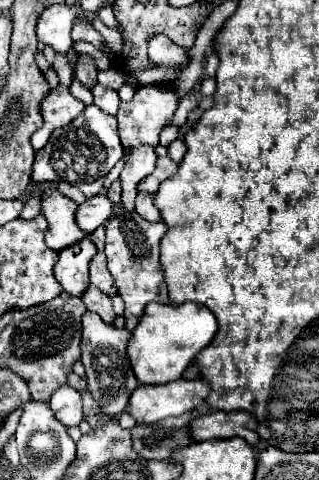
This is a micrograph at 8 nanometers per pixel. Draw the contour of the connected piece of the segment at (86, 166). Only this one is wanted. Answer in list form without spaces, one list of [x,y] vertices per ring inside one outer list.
[[[88,105],[80,117],[76,117],[70,125],[66,127],[60,127],[56,129],[46,147],[42,151],[36,153],[36,161],[34,161],[34,171],[32,171],[32,179],[34,181],[54,181],[54,183],[60,183],[60,181],[68,181],[72,185],[76,183],[92,183],[96,181],[96,191],[100,193],[102,189],[102,179],[106,177],[106,173],[120,161],[120,157],[124,155],[124,151],[120,153],[120,139],[118,139],[118,129],[116,129],[116,117],[100,111],[96,105]]]

